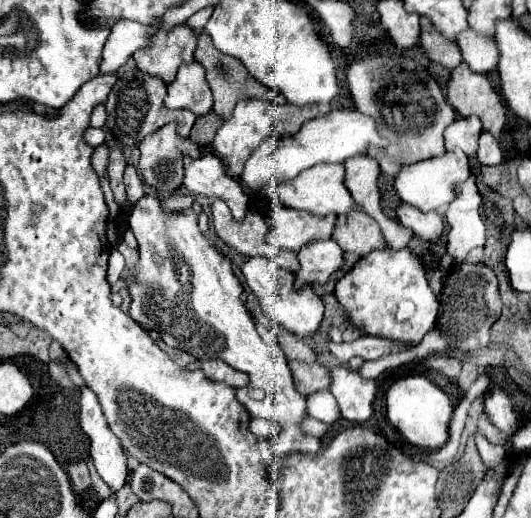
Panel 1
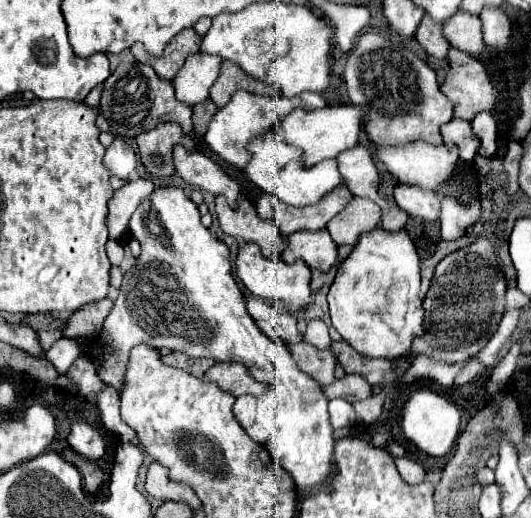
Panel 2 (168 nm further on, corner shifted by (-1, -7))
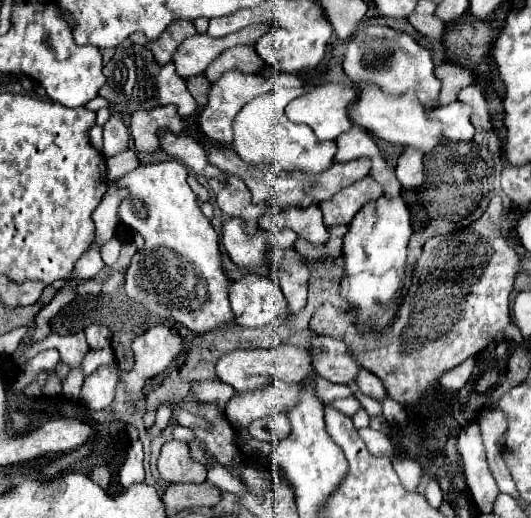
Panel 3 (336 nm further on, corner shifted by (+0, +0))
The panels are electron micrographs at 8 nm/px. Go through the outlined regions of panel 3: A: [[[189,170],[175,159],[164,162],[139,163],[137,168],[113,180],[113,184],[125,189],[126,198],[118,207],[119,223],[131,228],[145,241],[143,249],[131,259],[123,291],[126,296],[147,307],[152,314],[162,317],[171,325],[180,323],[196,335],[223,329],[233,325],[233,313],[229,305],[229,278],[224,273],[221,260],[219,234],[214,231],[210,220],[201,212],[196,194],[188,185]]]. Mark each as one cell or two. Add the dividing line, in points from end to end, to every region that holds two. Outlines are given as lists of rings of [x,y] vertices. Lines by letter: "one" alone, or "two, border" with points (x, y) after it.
A: one

